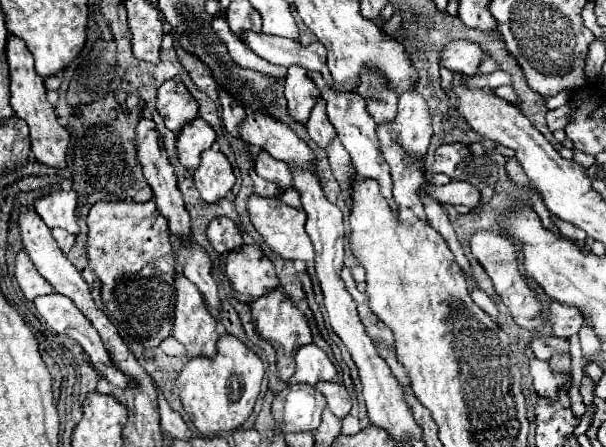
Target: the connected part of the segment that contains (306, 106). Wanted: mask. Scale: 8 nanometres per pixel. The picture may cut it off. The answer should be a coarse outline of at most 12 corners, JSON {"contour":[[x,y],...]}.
{"contour":[[289,67],[283,93],[289,117],[307,125],[319,89],[303,67]]}

